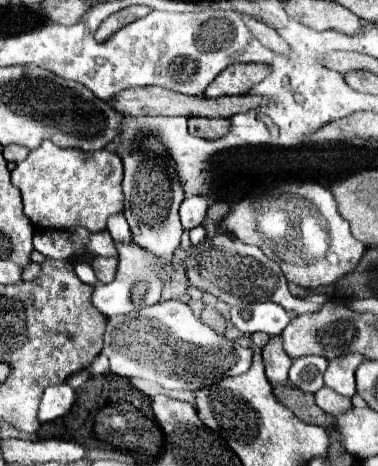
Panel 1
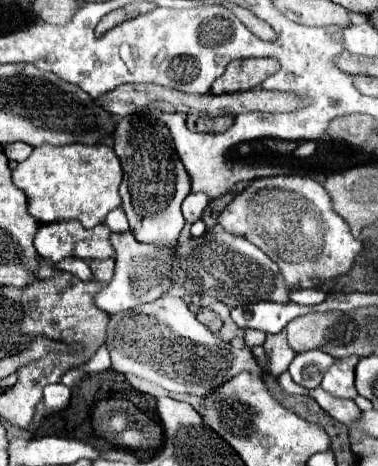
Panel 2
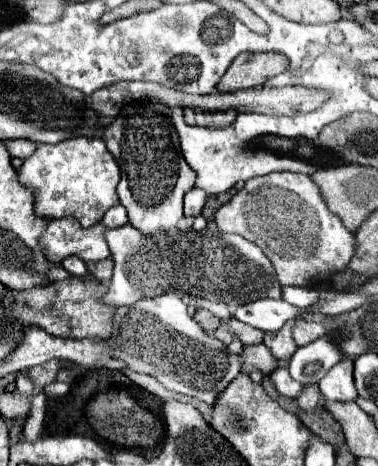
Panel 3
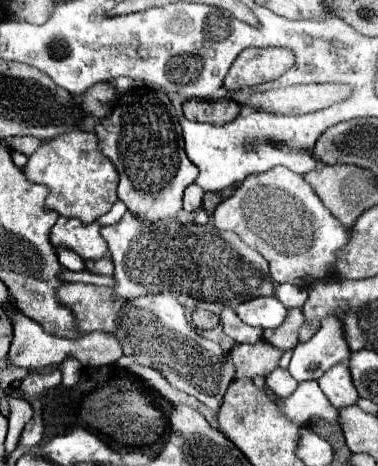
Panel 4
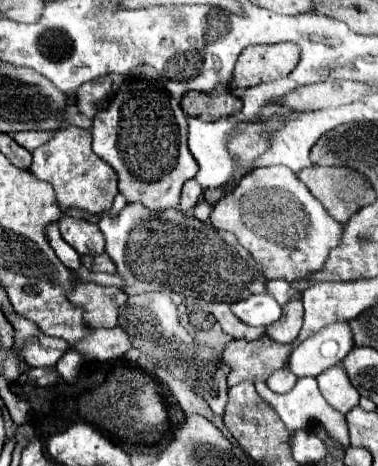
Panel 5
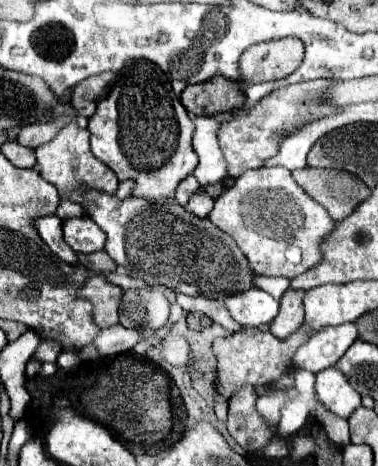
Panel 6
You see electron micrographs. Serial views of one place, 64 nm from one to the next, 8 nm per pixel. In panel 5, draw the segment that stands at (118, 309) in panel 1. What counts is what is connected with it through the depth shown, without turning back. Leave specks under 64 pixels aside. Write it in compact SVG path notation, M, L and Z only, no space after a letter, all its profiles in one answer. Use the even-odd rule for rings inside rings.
M126 204L118 216L112 216L110 210L102 212L98 226L106 238L108 256L114 260L118 274L126 280L126 294L142 294L168 288L182 296L232 304L252 294L266 292L266 278L260 272L260 264L238 244L232 232L216 230L210 222L188 218L176 208L168 208L168 212L148 212L148 208L142 208L142 204Z

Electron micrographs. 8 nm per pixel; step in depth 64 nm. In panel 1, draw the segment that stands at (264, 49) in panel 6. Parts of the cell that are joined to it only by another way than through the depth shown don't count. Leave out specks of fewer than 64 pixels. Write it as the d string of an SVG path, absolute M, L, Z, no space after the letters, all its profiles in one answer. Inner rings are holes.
M230 64L216 80L206 88L206 98L220 98L220 96L242 96L248 94L250 88L262 82L268 72L268 64Z

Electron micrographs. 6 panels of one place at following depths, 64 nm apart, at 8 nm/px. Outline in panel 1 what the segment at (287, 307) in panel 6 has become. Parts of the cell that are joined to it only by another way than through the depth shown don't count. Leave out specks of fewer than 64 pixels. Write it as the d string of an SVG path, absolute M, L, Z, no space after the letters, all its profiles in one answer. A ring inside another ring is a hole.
M272 336L268 344L262 348L262 358L266 366L266 376L270 384L286 384L288 380L288 370L292 364L292 358L284 352L280 336Z

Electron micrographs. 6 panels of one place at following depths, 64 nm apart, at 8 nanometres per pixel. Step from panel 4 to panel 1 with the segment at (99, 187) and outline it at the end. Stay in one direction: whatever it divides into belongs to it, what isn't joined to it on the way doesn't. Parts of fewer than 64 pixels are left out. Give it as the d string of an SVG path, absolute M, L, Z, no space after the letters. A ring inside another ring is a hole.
M42 142L12 170L12 184L24 198L24 214L38 230L70 230L84 226L90 232L106 230L108 216L122 212L122 160L110 150L84 152Z

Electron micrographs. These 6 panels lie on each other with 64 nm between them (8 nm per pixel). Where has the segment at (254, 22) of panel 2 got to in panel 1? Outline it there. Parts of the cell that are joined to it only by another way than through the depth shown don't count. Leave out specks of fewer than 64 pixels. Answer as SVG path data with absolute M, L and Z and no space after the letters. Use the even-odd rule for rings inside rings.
M242 14L242 20L244 20L244 24L248 26L248 30L250 30L264 46L268 46L270 50L274 50L274 52L278 52L278 54L288 54L288 44L286 44L270 26L266 26L264 22L260 22L260 20L252 18L252 16L246 16L246 14Z

